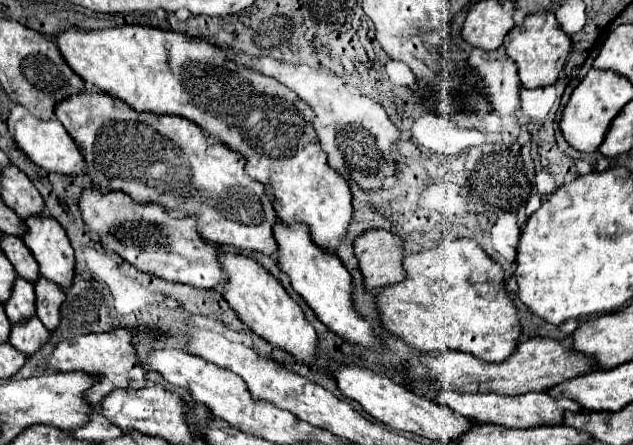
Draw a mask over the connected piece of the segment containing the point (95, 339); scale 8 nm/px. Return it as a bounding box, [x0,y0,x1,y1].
[46,329,144,405]

